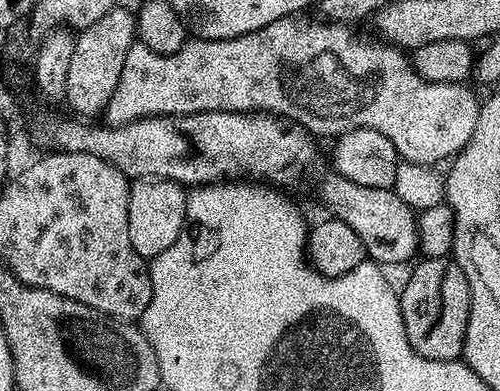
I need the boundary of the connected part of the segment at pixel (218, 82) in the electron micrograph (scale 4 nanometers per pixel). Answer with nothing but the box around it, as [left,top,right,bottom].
[104,16,482,167]

